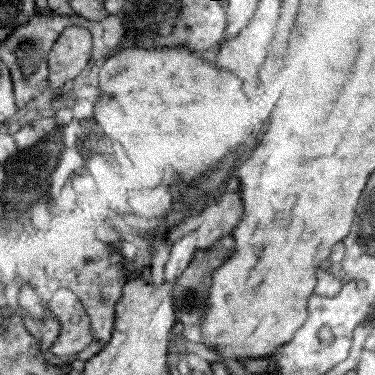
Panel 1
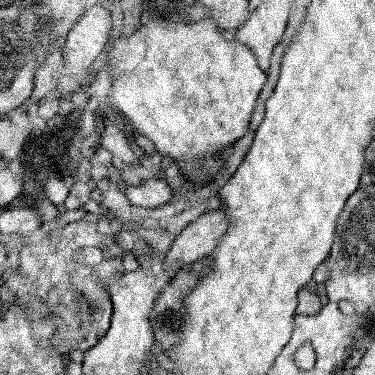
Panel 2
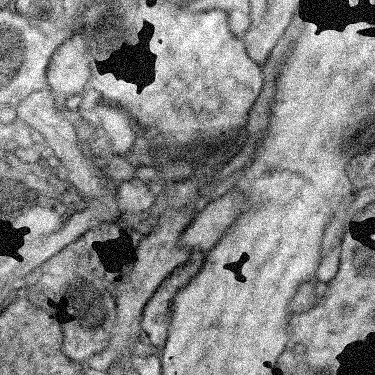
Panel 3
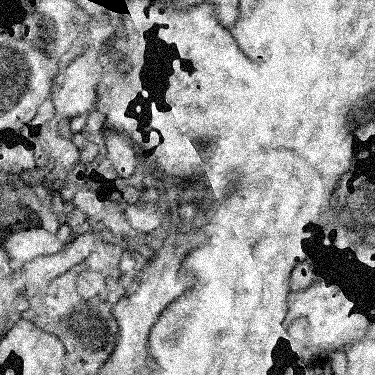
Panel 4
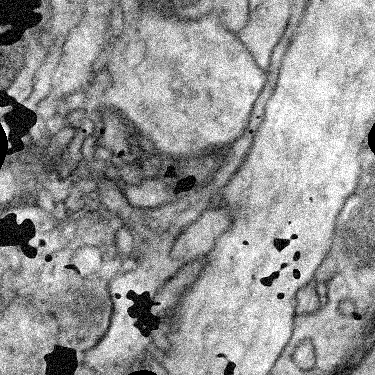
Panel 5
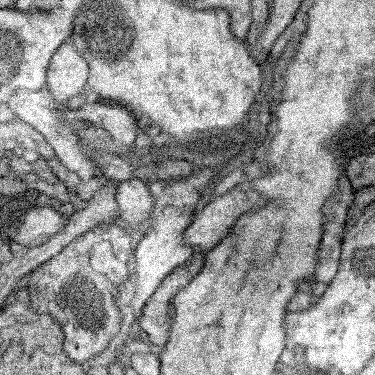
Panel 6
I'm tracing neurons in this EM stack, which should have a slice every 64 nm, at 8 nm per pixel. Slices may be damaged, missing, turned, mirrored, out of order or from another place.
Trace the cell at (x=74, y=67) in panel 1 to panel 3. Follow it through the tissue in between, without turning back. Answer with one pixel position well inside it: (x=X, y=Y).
(x=69, y=74)

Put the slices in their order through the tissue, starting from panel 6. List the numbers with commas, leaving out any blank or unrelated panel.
6, 3, 4, 5, 2, 1

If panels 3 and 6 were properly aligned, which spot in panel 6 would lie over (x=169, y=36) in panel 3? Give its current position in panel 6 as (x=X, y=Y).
(x=169, y=36)

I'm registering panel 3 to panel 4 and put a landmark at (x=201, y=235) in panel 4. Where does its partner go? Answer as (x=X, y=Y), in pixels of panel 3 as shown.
(x=194, y=211)

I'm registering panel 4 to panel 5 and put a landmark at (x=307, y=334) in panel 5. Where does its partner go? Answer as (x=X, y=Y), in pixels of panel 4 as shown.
(x=303, y=311)

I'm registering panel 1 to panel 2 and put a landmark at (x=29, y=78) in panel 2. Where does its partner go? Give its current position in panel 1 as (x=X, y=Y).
(x=10, y=99)

